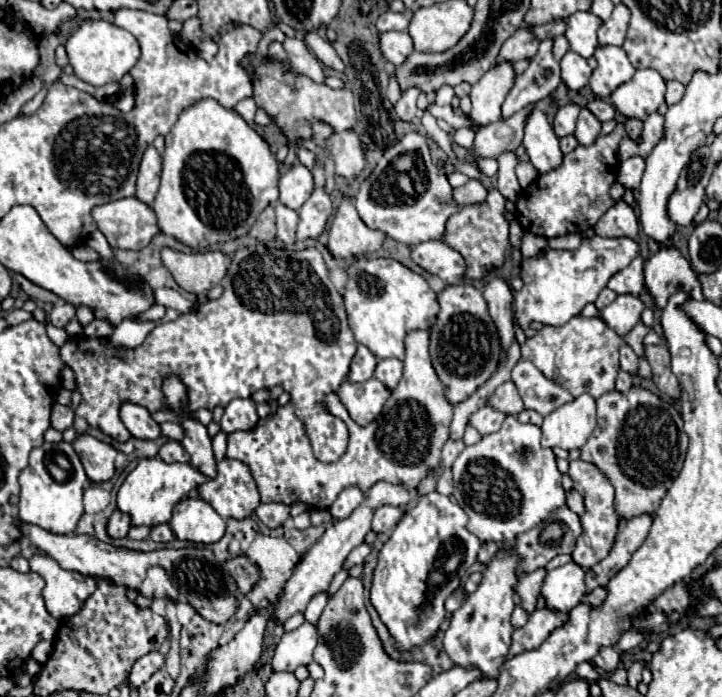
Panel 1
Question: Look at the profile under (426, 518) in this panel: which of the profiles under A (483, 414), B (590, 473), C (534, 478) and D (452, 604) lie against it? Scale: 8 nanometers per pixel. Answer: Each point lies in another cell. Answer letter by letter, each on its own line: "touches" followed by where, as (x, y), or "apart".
A: apart
B: apart
C: touches (468, 519)
D: touches (446, 599)

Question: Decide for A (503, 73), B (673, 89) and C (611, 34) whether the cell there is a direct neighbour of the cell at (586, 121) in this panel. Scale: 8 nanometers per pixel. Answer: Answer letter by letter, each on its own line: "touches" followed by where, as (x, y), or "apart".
A: apart
B: apart
C: apart

